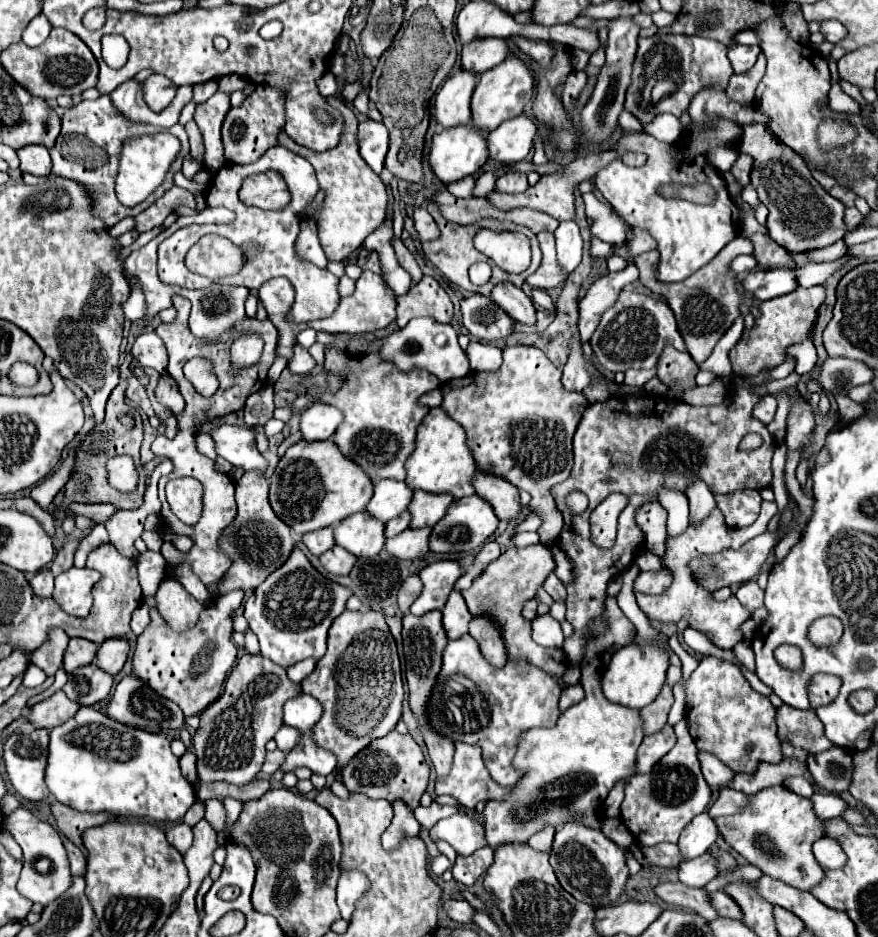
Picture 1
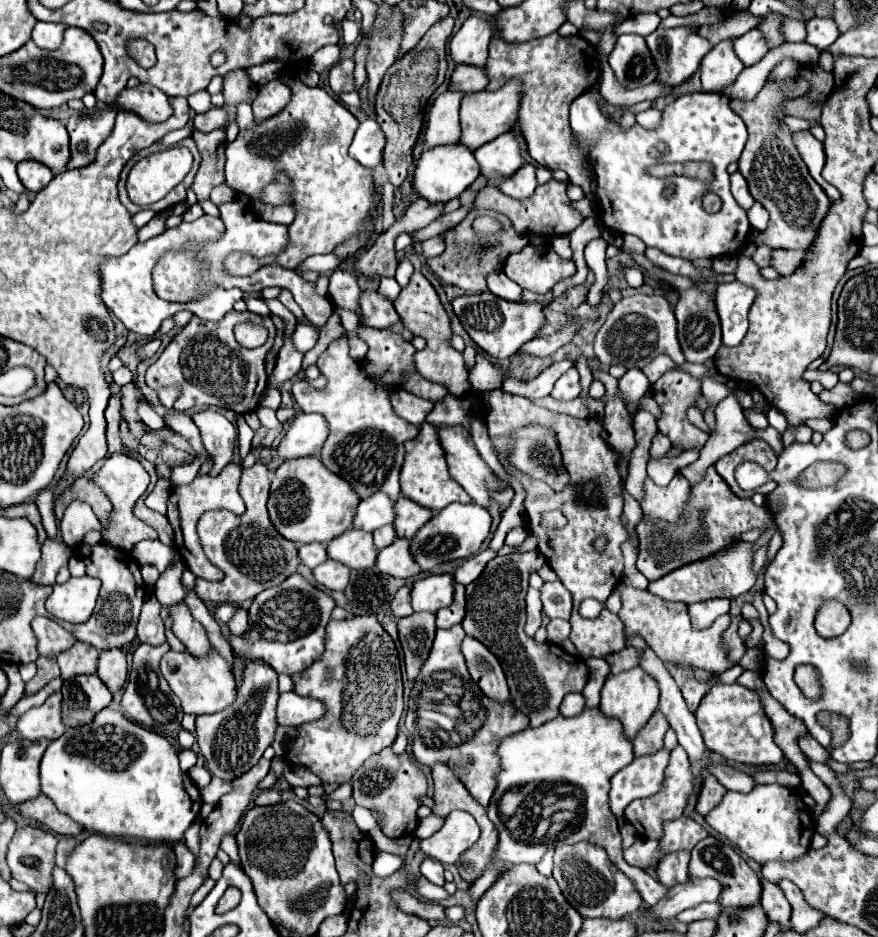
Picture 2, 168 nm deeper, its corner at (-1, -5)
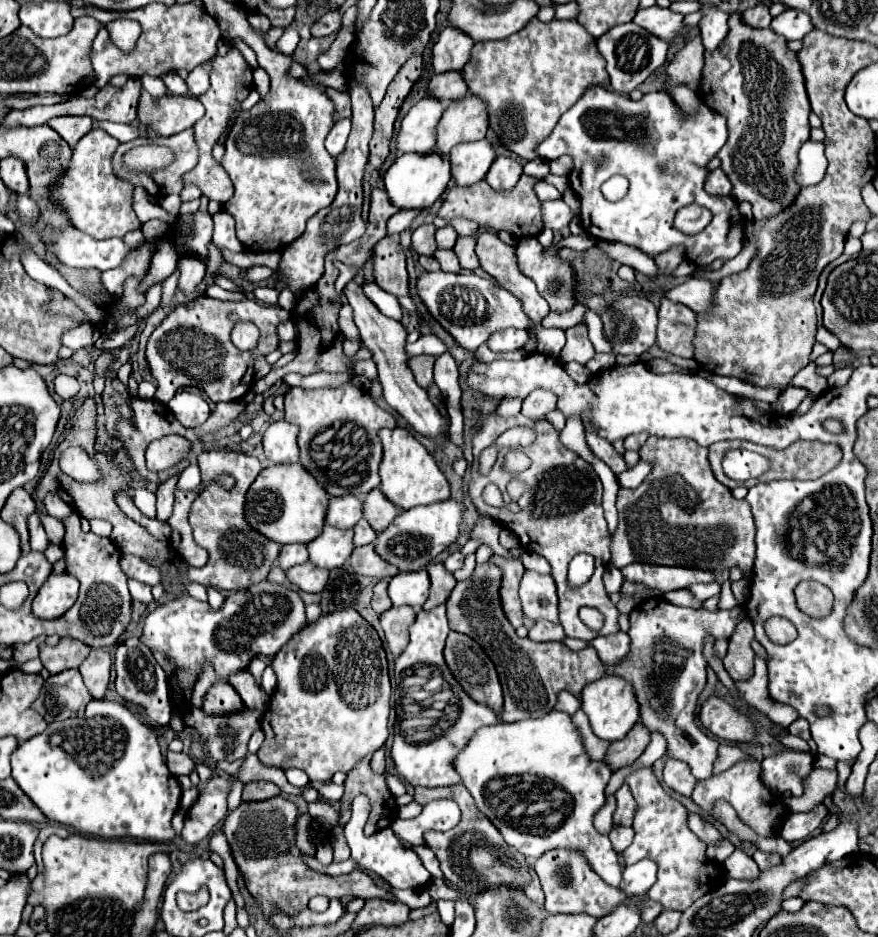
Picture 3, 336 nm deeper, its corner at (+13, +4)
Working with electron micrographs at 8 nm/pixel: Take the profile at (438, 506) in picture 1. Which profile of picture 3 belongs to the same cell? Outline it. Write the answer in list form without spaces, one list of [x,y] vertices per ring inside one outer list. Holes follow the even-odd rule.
[[[372,489],[364,499],[364,517],[378,533],[384,531],[398,517],[398,513],[400,509],[390,499],[386,499],[380,489]]]

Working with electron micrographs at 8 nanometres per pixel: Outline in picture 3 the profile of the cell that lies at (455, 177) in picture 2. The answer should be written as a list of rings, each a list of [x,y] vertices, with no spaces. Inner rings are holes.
[[[436,149],[430,153],[400,155],[384,175],[384,185],[386,185],[388,197],[400,209],[430,207],[444,193],[448,181],[450,181],[450,157]]]

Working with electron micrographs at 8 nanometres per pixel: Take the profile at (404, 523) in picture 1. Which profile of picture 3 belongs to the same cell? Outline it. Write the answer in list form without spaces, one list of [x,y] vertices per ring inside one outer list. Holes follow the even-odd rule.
[[[360,519],[354,527],[354,545],[368,545],[376,539],[376,531],[370,527],[370,523],[366,519]]]

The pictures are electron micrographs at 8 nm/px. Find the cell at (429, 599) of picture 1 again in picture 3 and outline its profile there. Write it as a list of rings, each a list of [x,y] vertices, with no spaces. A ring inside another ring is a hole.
[[[426,569],[410,571],[410,573],[398,573],[390,579],[388,595],[396,607],[410,605],[414,609],[420,609],[430,591],[430,575]]]

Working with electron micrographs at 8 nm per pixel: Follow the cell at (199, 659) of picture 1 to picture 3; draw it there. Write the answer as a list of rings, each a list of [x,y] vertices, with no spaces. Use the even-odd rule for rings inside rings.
[[[230,683],[212,685],[202,701],[202,709],[206,713],[224,713],[224,711],[240,709],[240,707],[242,707],[242,699]]]

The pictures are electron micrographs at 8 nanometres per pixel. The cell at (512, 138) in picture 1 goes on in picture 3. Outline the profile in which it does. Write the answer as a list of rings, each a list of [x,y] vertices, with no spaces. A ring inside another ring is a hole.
[[[488,139],[460,143],[450,151],[452,179],[456,185],[472,185],[486,177],[490,165],[496,159],[496,151]]]

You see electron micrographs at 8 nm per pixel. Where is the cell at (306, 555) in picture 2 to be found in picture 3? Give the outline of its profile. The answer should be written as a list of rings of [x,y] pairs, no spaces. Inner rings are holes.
[[[290,543],[290,545],[284,545],[280,549],[280,567],[286,571],[298,563],[306,563],[308,561],[308,551],[306,551],[306,545],[304,543]]]

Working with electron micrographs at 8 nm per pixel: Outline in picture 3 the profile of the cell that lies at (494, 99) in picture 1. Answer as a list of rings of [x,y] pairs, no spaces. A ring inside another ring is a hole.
[[[470,91],[448,105],[442,121],[438,123],[436,149],[450,153],[450,149],[462,141],[474,141],[486,137],[488,131],[488,107]]]

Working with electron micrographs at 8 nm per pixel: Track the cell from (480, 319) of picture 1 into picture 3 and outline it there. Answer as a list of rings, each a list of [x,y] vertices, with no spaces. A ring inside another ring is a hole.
[[[424,273],[418,279],[418,295],[424,305],[430,309],[432,317],[440,321],[440,325],[468,351],[476,351],[484,345],[496,331],[514,327],[514,329],[534,329],[538,337],[538,345],[542,347],[542,355],[560,357],[564,347],[564,331],[562,329],[546,329],[542,323],[534,323],[522,309],[522,301],[510,291],[494,285],[488,279],[482,279],[474,273]]]

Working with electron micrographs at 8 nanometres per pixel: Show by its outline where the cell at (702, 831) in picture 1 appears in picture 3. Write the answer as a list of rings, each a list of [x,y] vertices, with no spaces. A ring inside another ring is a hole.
[[[642,859],[624,869],[624,881],[620,889],[626,895],[646,895],[648,889],[654,885],[658,873],[658,865],[652,859]]]

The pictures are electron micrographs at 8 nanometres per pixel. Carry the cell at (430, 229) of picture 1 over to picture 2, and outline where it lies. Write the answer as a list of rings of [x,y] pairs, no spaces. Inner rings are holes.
[[[436,236],[436,238],[430,238],[430,240],[422,242],[422,252],[424,252],[426,258],[434,258],[434,256],[442,254],[444,248],[446,246],[444,246],[444,238],[442,236]]]

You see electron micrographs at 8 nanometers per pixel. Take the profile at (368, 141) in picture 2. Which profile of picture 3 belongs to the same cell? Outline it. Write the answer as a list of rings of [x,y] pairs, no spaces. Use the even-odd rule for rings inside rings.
[[[340,119],[332,127],[332,131],[330,131],[328,139],[326,139],[326,149],[328,149],[328,153],[332,157],[338,157],[344,151],[346,141],[348,141],[348,135],[350,135],[350,127],[352,127],[352,121],[350,119]]]

